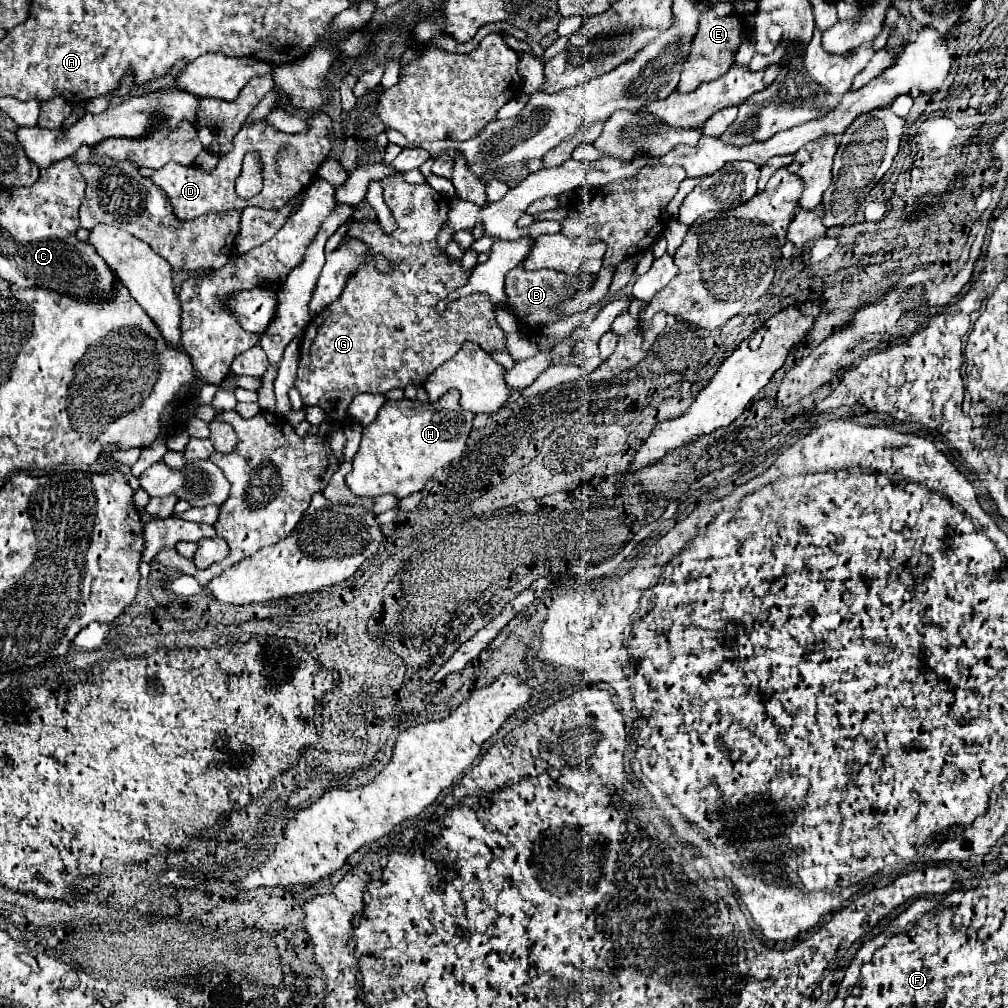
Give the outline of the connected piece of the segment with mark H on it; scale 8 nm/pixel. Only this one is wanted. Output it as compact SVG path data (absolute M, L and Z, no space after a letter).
M456 391L444 393L438 401L410 401L410 399L400 399L400 401L386 401L382 409L378 411L378 417L364 427L360 449L354 455L352 471L346 477L346 483L350 491L358 497L378 497L378 495L396 495L398 499L408 497L416 491L422 491L426 481L432 479L432 475L450 463L454 457L460 457L466 449L466 439L472 429L472 419L474 415L470 411L464 411L458 403Z

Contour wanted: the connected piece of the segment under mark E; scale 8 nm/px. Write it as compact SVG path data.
M716 3L716 5L712 5L712 9L704 11L698 21L698 31L696 31L696 37L692 41L688 59L686 59L682 75L680 75L678 91L690 93L700 83L714 81L714 79L722 77L732 67L736 49L740 47L740 41L746 41L750 35L752 35L752 31L746 29L746 25L738 19L736 9L732 9L728 3Z

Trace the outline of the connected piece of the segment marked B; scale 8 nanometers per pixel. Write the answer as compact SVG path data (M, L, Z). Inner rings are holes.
M520 263L506 275L506 297L508 297L506 309L516 317L524 335L538 337L544 331L544 327L558 323L566 317L564 313L558 311L558 305L576 295L576 289L574 289L576 283L578 283L578 277L560 273L554 269L528 271L524 269L524 263Z

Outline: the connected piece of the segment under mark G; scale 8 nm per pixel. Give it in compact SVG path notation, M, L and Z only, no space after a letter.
M402 173L388 175L380 179L380 183L384 187L384 201L394 213L394 219L398 221L398 229L392 235L384 235L378 221L356 221L356 225L352 225L352 231L348 231L348 235L364 239L372 249L372 253L384 253L386 257L392 257L392 261L400 261L400 269L396 269L396 273L386 275L376 273L376 269L372 267L360 269L360 273L352 275L342 295L328 305L330 313L320 313L312 317L302 339L298 377L294 383L294 387L302 395L304 405L322 407L328 419L340 425L346 425L350 421L348 405L356 393L364 391L386 393L396 387L404 389L406 385L420 385L434 369L438 369L444 361L456 355L462 343L466 341L478 343L488 353L506 351L504 349L506 333L498 327L494 319L494 307L488 301L488 297L468 295L458 301L452 301L444 313L434 311L436 303L446 295L450 295L456 287L462 287L470 273L460 267L460 261L450 263L446 253L442 253L436 243L436 235L448 213L448 199L436 193L428 183L420 185L406 183Z

